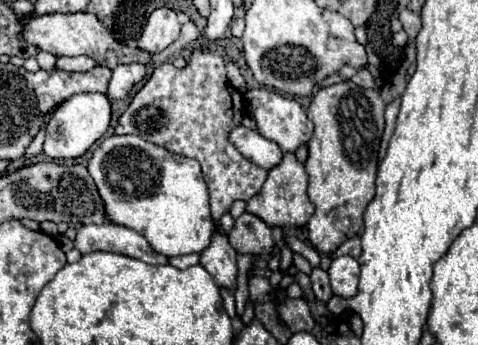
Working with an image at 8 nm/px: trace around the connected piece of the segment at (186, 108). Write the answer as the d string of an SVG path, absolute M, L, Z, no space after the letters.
M194 50L186 68L162 64L152 72L120 116L116 134L136 134L174 154L196 158L208 186L212 218L220 220L234 200L250 200L266 180L266 170L248 162L228 140L228 132L240 124L242 112L244 98L228 82L224 60L214 52Z

